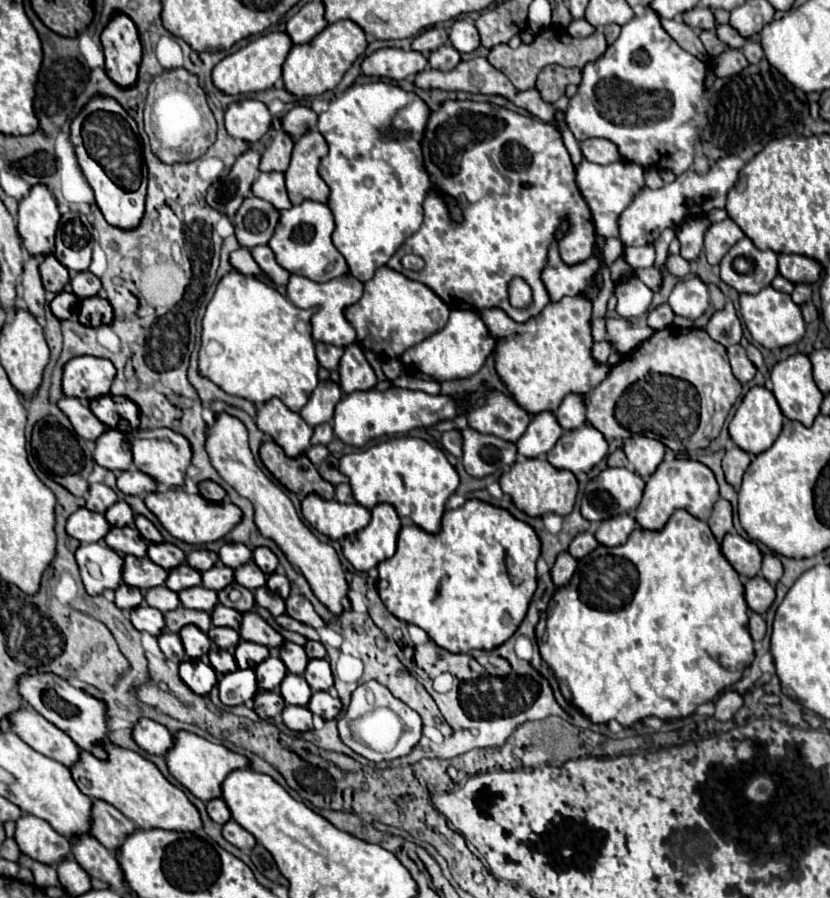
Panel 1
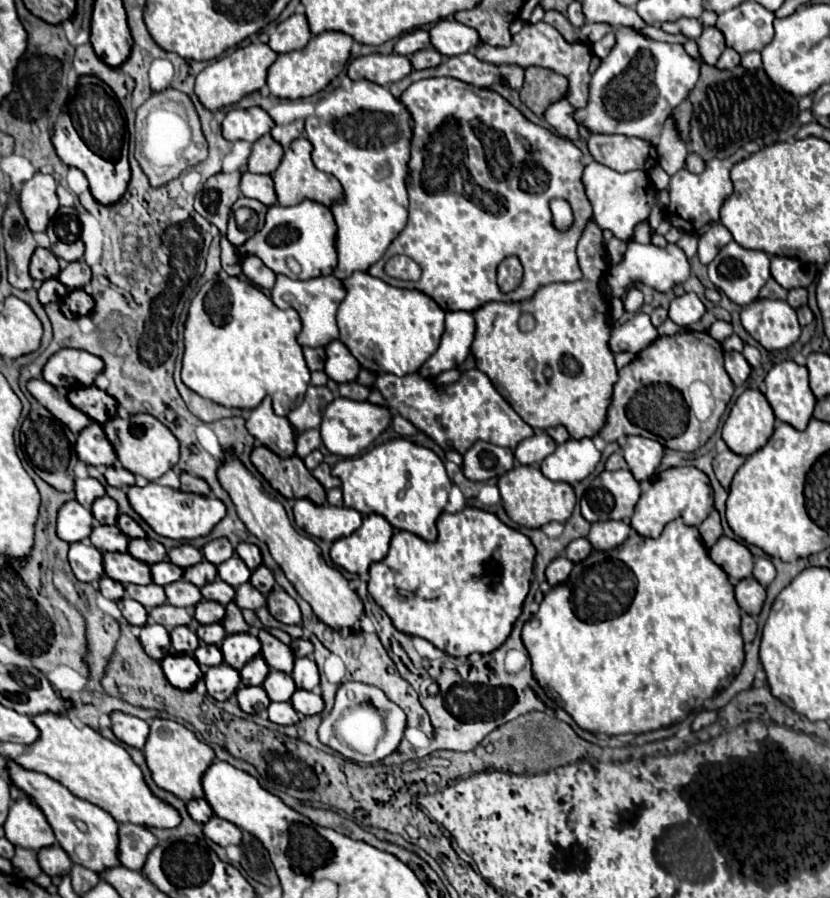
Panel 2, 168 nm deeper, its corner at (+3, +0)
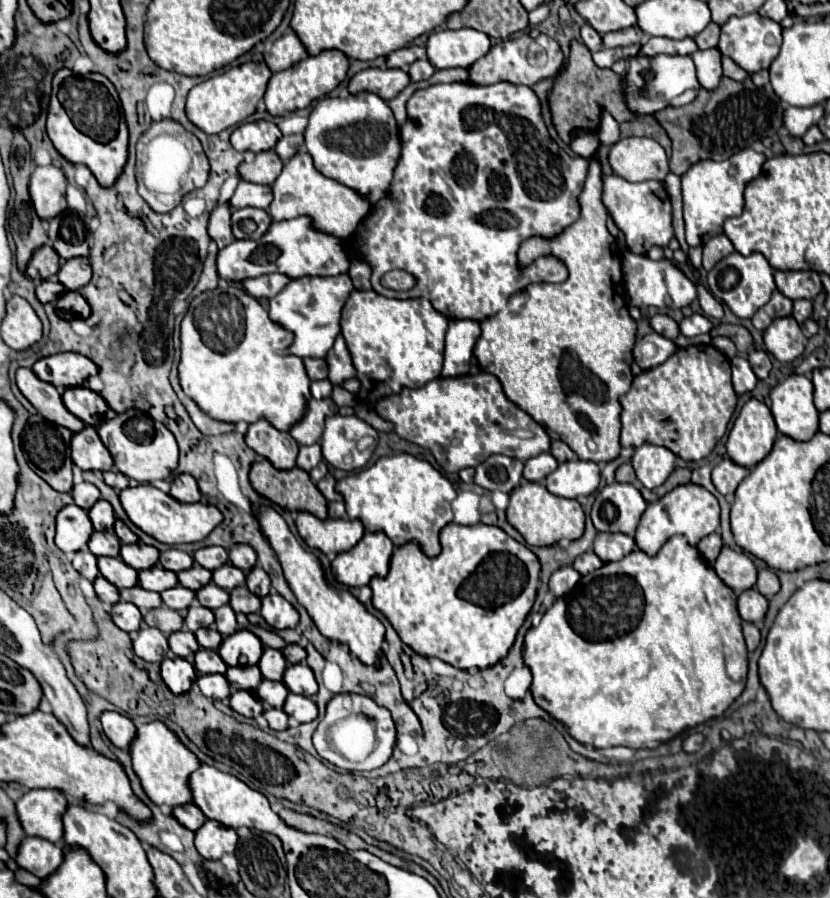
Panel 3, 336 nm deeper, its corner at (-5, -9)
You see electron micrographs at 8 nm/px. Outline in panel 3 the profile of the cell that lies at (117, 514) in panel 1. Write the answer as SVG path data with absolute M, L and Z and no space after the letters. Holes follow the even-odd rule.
M98 499L90 507L88 517L90 517L90 521L92 521L92 525L94 525L96 531L108 531L108 529L112 529L112 525L116 521L114 511L112 511L112 507L110 507L110 503L106 499Z

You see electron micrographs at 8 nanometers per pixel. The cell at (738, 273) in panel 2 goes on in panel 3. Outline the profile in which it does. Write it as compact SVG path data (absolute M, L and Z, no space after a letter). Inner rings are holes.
M732 253L720 259L720 263L716 263L712 271L708 271L708 291L718 301L724 301L736 317L750 319L760 307L764 307L770 301L770 295L776 289L772 275L774 275L774 269L770 267L764 255L752 253L744 257L740 253Z

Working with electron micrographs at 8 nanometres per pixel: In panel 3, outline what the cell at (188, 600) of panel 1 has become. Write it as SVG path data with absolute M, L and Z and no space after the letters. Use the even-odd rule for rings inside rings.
M176 585L168 591L162 591L160 593L162 597L162 603L174 611L186 611L190 605L194 605L196 597L194 597L194 591L182 587L182 585Z

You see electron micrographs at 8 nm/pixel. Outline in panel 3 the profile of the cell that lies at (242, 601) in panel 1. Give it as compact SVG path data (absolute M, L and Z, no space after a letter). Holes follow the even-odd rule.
M208 583L196 591L196 599L206 609L218 609L228 603L228 593L224 589L216 587L214 583Z

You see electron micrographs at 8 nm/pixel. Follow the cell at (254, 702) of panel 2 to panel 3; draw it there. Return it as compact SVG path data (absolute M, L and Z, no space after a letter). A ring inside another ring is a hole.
M234 691L230 695L230 707L236 713L240 713L240 715L244 715L248 719L252 719L252 717L256 717L256 715L260 715L264 711L262 701L254 691Z

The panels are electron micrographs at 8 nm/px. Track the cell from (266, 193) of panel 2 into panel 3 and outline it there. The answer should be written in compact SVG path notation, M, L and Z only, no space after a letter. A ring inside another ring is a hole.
M240 181L228 203L232 209L242 209L242 207L268 209L270 201L272 201L272 189L268 185L256 185L256 183Z

